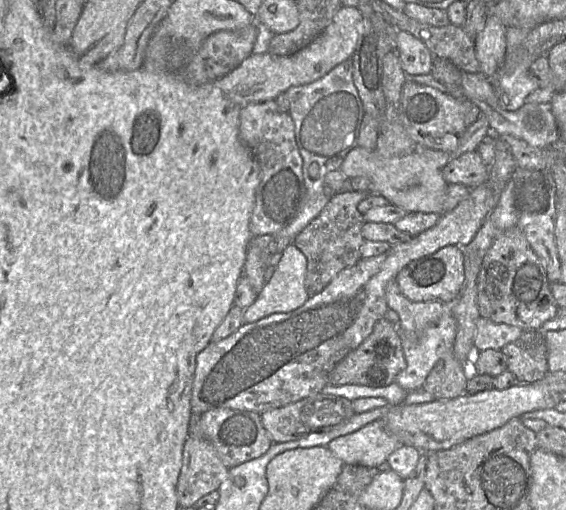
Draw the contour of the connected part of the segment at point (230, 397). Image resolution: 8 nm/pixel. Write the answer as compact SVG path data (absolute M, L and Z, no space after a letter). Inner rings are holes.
M485 182L471 190L467 198L453 210L445 212L434 227L413 236L405 243L391 246L379 256L361 258L354 266L342 270L320 293L309 297L299 308L242 324L230 336L218 342L211 341L196 358L190 397L191 411L202 415L209 410L228 408L261 414L322 392L337 363L356 349L372 333L375 323L384 318L388 310L387 284L395 280L397 274L414 260L431 255L449 245L462 248L469 245L498 204L497 200Z

